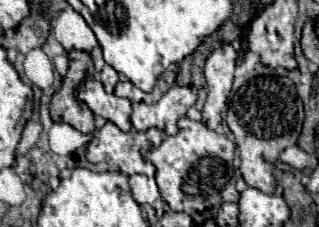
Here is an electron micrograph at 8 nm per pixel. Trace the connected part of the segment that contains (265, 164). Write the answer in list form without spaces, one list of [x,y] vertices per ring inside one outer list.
[[[265,75],[247,81],[229,97],[227,125],[235,135],[235,145],[241,151],[241,175],[249,187],[263,193],[275,191],[273,167],[279,153],[295,145],[303,125],[303,103],[297,95],[295,83],[289,77]]]

